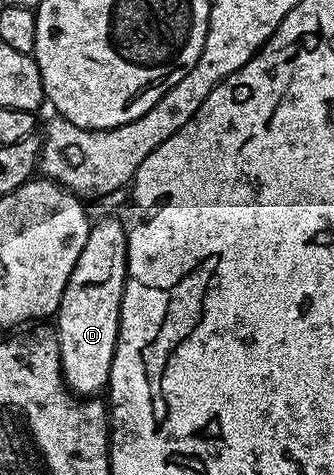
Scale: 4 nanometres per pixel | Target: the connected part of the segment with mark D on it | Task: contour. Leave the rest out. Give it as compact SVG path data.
M110 214L104 219L98 219L96 223L90 227L87 234L87 242L83 246L83 254L79 254L79 262L75 262L75 270L71 270L71 278L67 278L67 286L63 290L63 298L59 302L55 313L55 335L57 337L57 345L59 346L59 354L61 355L61 377L65 380L65 387L70 392L81 398L93 398L98 395L97 392L106 387L109 382L109 371L113 365L113 355L117 349L117 335L121 332L121 303L123 302L123 290L125 289L125 279L127 278L127 242L129 241L129 233L126 225L121 225L116 220L116 215Z

